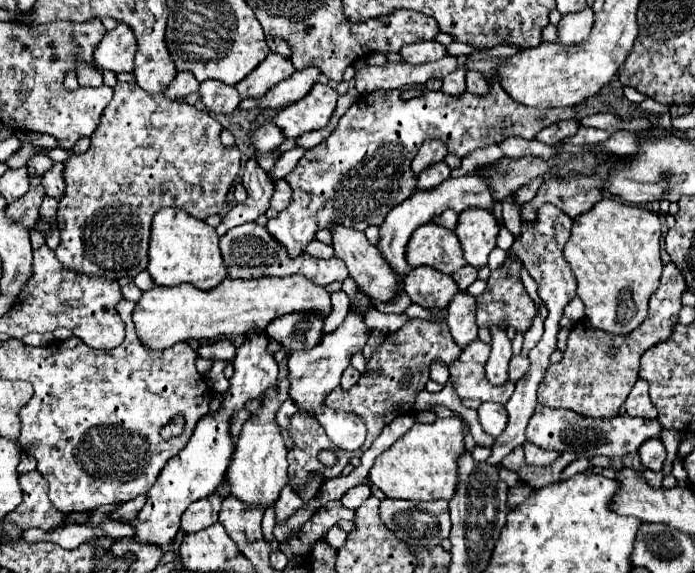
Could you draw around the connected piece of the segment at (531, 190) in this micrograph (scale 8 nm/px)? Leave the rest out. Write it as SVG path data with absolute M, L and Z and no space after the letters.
M539 177L539 179L535 179L535 181L531 181L529 185L525 185L523 189L519 189L517 193L515 193L515 201L519 203L519 205L523 205L523 203L527 203L535 193L537 193L537 189L541 187L541 183L543 183L543 177Z

